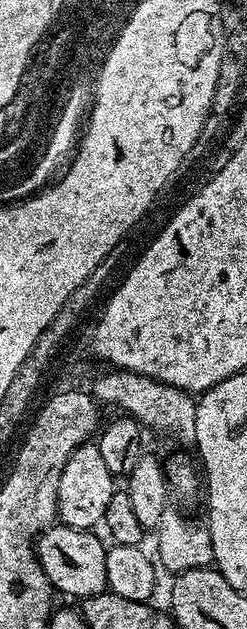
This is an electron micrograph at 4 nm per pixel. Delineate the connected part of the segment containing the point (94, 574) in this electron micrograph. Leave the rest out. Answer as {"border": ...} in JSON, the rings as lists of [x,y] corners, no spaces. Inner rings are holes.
{"border":[[[58,522],[36,537],[37,560],[43,566],[43,574],[47,574],[50,584],[58,593],[66,592],[69,596],[84,598],[106,591],[107,544],[97,534],[84,528],[68,528]]]}

